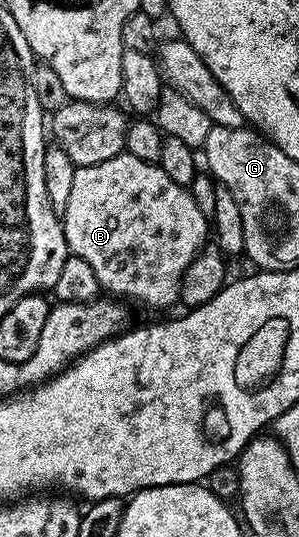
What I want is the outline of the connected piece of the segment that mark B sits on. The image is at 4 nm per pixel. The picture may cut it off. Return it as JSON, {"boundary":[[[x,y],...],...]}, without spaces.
{"boundary":[[[126,152],[110,160],[102,160],[102,164],[77,166],[74,172],[74,184],[70,187],[70,200],[64,209],[62,221],[69,251],[75,257],[86,260],[90,268],[94,268],[94,276],[98,276],[98,284],[105,295],[117,300],[127,300],[129,303],[130,301],[145,302],[152,310],[164,310],[167,306],[177,305],[180,302],[180,282],[184,279],[184,273],[190,268],[196,254],[204,249],[210,238],[209,215],[204,214],[202,208],[198,208],[191,189],[174,184],[174,180],[170,180],[170,176],[166,176],[166,172],[162,172],[162,168],[157,163],[138,160],[138,156],[130,156]]]}

